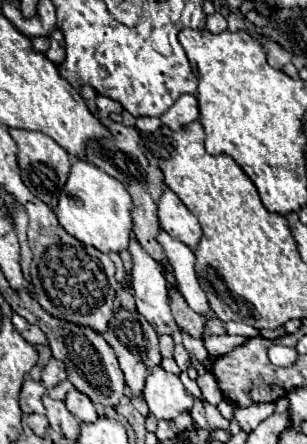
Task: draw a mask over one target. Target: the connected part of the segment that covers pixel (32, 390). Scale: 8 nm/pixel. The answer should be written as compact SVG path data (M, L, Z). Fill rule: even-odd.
M26 376L26 382L20 392L20 408L26 414L44 414L46 408L42 406L42 396L46 394L46 388L40 382L34 382L30 376Z

